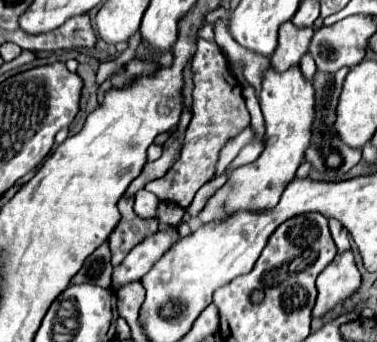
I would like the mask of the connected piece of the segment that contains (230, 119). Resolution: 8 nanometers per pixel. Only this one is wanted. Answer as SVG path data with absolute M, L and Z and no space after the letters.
M202 38L196 40L196 54L192 58L192 80L192 120L186 128L180 158L170 166L170 170L162 178L152 180L144 186L146 190L154 192L160 200L176 202L182 208L190 206L196 190L212 178L220 148L250 124L250 114L242 98L242 86L228 70L228 60L216 44L210 44Z

